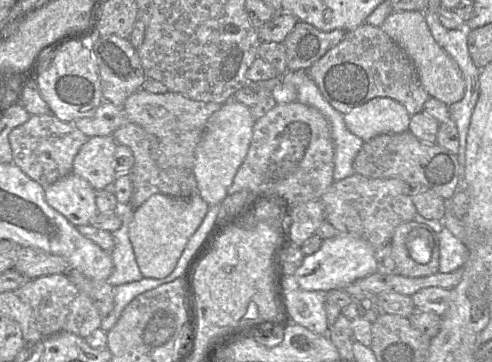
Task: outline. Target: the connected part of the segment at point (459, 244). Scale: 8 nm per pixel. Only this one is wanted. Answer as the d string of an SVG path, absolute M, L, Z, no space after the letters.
M446 227L438 233L440 262L439 273L452 273L467 263L470 252L464 243Z

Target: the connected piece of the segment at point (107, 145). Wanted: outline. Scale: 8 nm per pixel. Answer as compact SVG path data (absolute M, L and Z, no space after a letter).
M112 135L95 136L81 146L73 159L72 172L96 190L103 190L116 179L114 152L117 143Z

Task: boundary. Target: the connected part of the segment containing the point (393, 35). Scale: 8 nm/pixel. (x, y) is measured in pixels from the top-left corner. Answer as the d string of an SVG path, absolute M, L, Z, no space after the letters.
M392 12L380 28L409 55L417 68L423 88L431 98L442 101L448 107L464 98L465 81L462 72L433 38L423 12Z

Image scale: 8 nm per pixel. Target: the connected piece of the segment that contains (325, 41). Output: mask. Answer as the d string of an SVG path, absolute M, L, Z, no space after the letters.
M298 21L282 42L286 50L288 71L307 70L326 52L339 44L346 31L318 30L313 25Z

